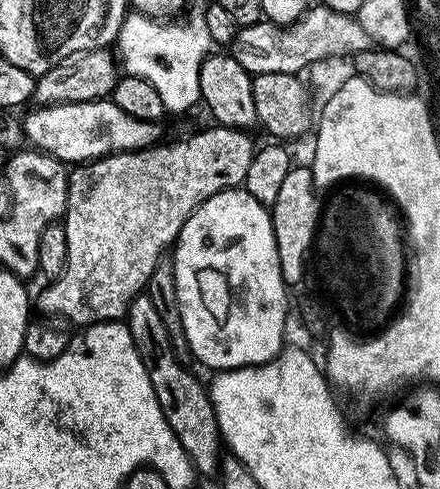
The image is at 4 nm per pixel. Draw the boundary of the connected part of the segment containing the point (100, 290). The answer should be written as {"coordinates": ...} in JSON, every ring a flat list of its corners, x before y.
{"coordinates":[[218,123,212,124,210,127,212,129,203,129,200,133,193,134,192,137,183,137,180,141,169,142,168,145,160,143,152,145,150,149,140,149,138,153,114,153,96,161,79,163,68,172,67,212,61,218,61,224,65,227,67,262,65,263,65,271,61,271,59,277,47,283,47,286,39,294,34,294,33,305,38,312,39,309,43,312,40,314,46,315,51,319,58,319,60,322,68,321,71,325,79,325,75,327,86,327,95,325,99,321,118,321,126,318,129,303,146,290,149,283,149,275,153,275,153,267,157,267,157,263,166,254,163,252,166,249,168,252,174,246,175,242,179,240,181,227,185,227,185,223,193,215,193,211,197,211,197,207,201,207,201,203,205,203,209,198,221,191,240,188,245,175,249,171,249,163,253,163,253,155,255,154,257,145,256,142,251,142,252,134,250,132,242,129,230,129]]}

